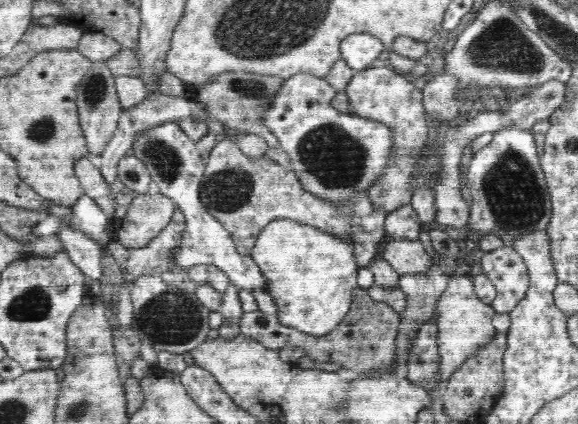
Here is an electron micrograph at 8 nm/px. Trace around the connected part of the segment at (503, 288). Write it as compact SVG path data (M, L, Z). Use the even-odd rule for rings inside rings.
M501 247L492 252L478 254L484 275L492 280L497 295L491 307L497 313L510 313L524 299L530 277L524 259L513 247Z

